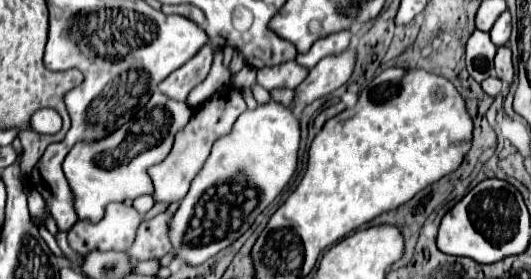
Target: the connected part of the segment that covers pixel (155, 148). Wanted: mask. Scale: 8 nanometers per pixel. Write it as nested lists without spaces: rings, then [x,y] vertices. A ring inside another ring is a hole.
[[[153,92],[151,100],[135,114],[135,120],[123,124],[103,140],[95,140],[95,144],[75,144],[65,156],[63,172],[75,196],[77,220],[89,220],[95,224],[103,218],[105,206],[111,202],[125,202],[129,198],[135,200],[141,194],[153,196],[155,188],[147,176],[147,170],[159,164],[159,160],[171,152],[175,134],[187,126],[191,116],[193,108],[185,102],[171,100],[161,92]]]

